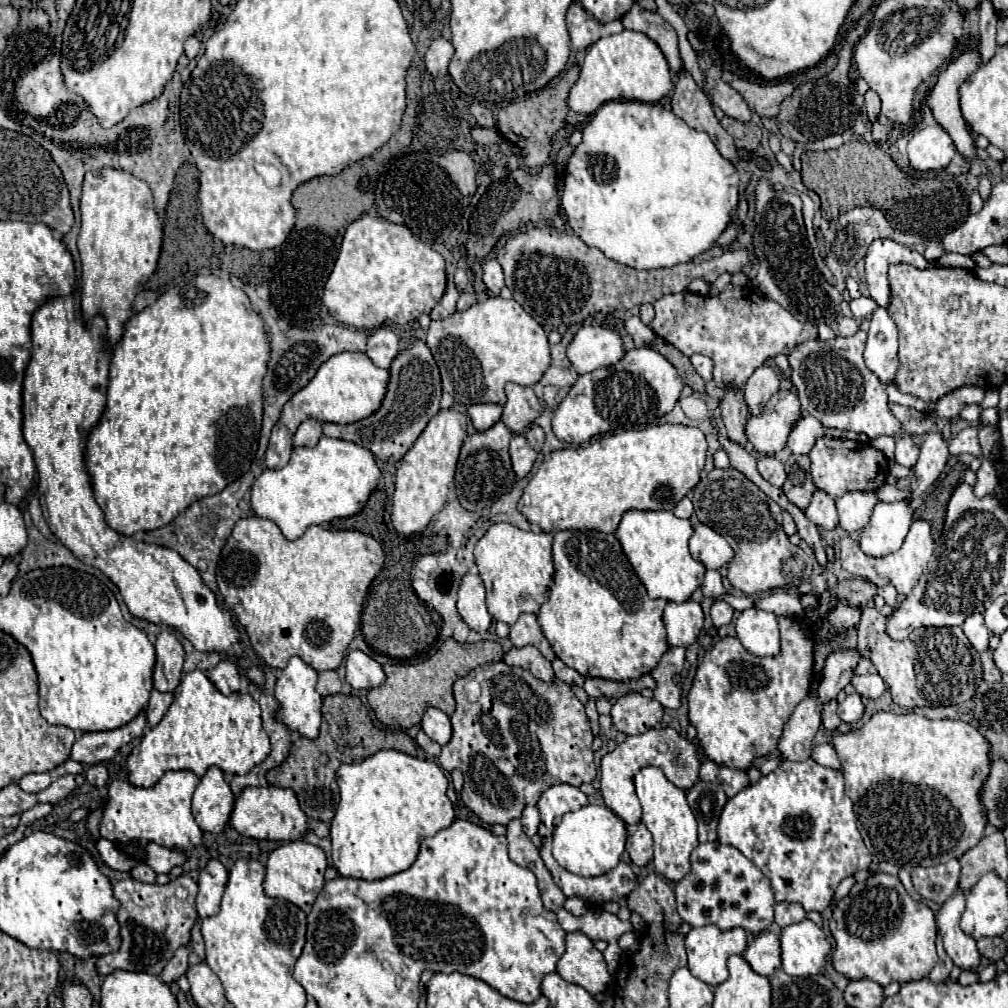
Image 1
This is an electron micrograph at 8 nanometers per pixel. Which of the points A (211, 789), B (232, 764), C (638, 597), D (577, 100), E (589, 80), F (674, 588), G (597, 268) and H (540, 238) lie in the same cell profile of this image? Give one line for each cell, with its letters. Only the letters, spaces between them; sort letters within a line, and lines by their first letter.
A
B
C
D E
F
G H

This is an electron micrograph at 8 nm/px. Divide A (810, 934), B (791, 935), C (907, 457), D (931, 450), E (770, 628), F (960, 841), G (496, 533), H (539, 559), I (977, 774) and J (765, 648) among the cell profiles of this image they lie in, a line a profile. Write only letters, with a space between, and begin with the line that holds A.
A B
C
D
E J
F I
G H

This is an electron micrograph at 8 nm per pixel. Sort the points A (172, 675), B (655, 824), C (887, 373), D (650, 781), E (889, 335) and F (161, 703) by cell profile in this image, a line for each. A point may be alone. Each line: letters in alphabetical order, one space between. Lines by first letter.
A
B D
C E
F

